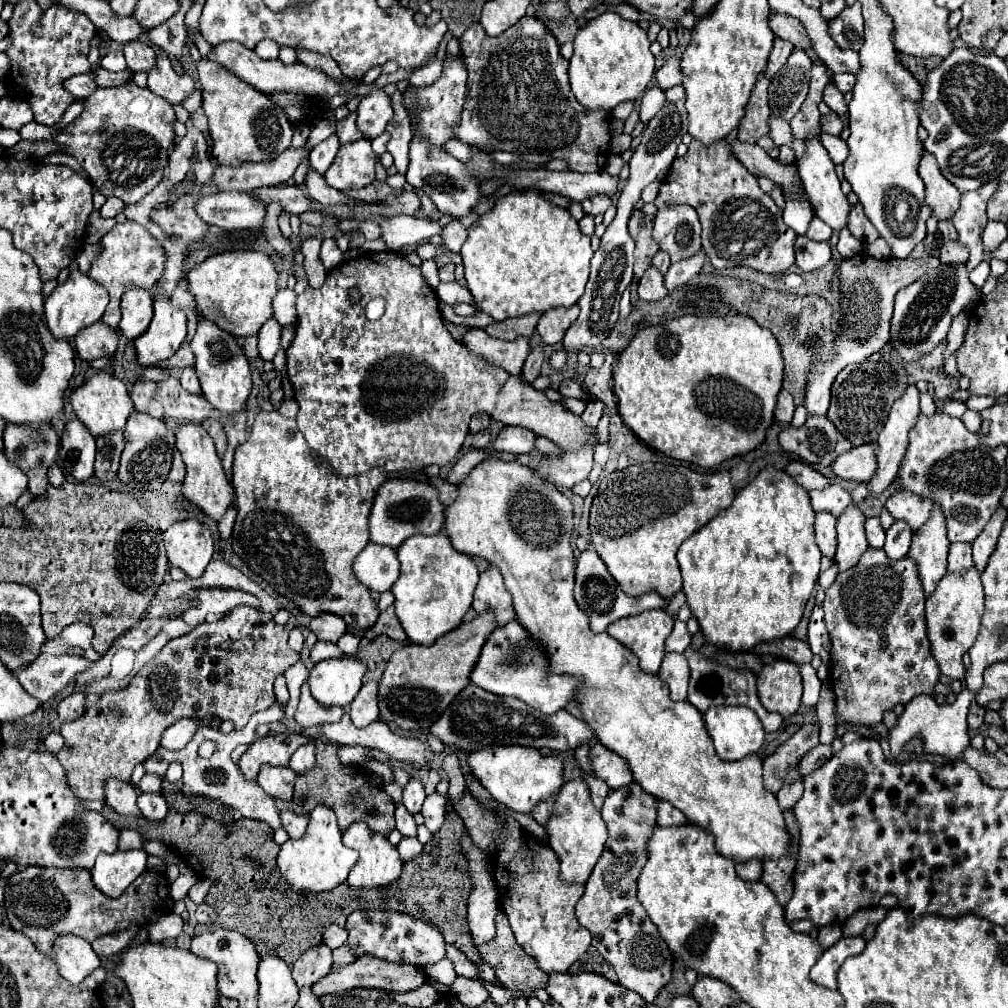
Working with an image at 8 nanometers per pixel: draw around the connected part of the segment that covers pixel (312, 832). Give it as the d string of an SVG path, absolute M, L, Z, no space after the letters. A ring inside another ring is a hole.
M318 805L310 813L310 823L306 833L300 839L288 839L278 853L278 869L282 877L292 885L296 891L332 891L334 887L342 885L350 873L350 869L356 865L358 853L354 849L344 847L342 843L342 831L338 829L336 817L332 809L326 809L324 805Z

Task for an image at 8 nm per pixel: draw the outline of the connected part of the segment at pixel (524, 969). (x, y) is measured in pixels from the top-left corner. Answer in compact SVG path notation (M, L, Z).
M498 911L498 917L496 917L496 937L492 941L488 941L482 949L478 949L482 959L494 969L496 973L496 979L502 983L504 989L510 989L510 991L522 991L522 993L532 993L536 989L542 989L546 987L548 983L548 973L542 973L536 965L536 961L524 953L522 947L518 947L518 943L514 941L514 933L506 921L506 915L502 911Z

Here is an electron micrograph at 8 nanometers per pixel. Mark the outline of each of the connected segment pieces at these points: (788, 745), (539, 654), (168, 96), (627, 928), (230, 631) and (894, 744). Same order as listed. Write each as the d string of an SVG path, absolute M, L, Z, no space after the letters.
M802 725L786 743L782 743L772 755L762 761L764 787L776 793L780 787L800 781L798 761L818 745L818 727Z
M512 621L506 627L498 627L490 633L490 637L486 637L478 661L470 673L470 681L490 693L518 697L526 705L546 715L552 715L574 701L580 685L576 677L548 673L548 659L544 649L526 633L526 629L518 621Z
M158 53L158 65L150 69L150 75L148 75L148 89L176 105L176 103L182 103L194 91L194 81L188 73L178 75L172 69L168 55Z
M638 783L610 789L602 805L608 841L576 905L578 921L590 931L596 951L614 967L618 983L642 995L646 1003L656 999L672 975L672 953L636 897L636 881L648 861L648 839L656 827L656 809L658 799L644 793Z
M240 605L220 621L202 623L182 637L170 639L164 649L142 667L142 671L130 681L126 689L106 691L100 697L98 705L86 709L84 717L60 729L66 745L58 753L58 761L66 771L68 787L82 801L104 801L106 781L120 779L128 783L134 767L138 763L144 763L158 749L162 733L182 717L194 717L204 721L232 721L234 729L240 731L256 711L264 711L276 703L274 679L298 659L300 653L288 647L286 627L274 623L274 619L268 619L258 607L246 605Z
M962 689L952 705L948 705L948 703L938 705L930 695L914 697L912 701L908 701L904 705L904 713L898 719L898 723L892 729L888 729L888 743L892 747L892 753L900 755L902 747L910 739L920 737L924 741L924 749L928 753L938 753L950 761L956 761L960 757L960 753L970 745L970 735L968 735L968 725L966 725L966 713L968 713L970 701L974 701L974 693L970 689Z

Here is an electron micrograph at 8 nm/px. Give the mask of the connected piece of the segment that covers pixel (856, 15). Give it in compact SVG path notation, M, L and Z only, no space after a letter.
M860 5L846 7L838 17L828 21L830 37L834 37L840 49L860 51L864 41L864 19L860 13Z

